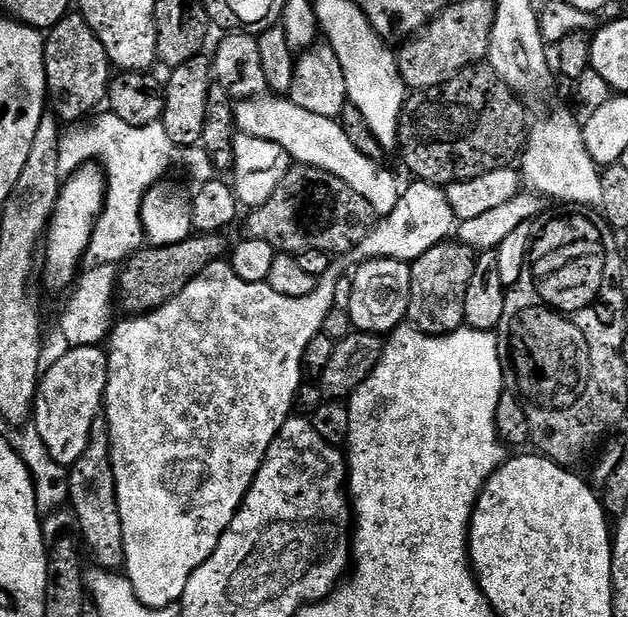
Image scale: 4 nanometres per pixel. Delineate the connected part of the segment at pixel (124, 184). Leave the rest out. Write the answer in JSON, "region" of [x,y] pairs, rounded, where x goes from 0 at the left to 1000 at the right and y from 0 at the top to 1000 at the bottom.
{"region":[[[174,178],[164,183],[153,186],[135,207],[119,204],[105,209],[96,219],[92,246],[92,272],[102,292],[127,271],[158,258],[154,254],[174,259],[167,269],[172,288],[169,331],[151,360],[135,420],[145,431],[183,431],[226,404],[231,381],[223,344],[229,318],[264,284],[261,280],[285,246],[256,194],[231,204],[212,204]]]}

